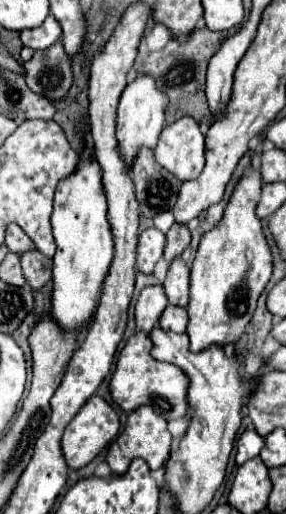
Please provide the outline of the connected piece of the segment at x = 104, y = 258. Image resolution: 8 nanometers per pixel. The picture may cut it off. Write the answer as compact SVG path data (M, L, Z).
M87 148L79 154L77 170L57 184L51 224L57 242L53 258L51 314L65 330L81 330L89 326L91 316L95 314L99 288L113 260L113 234L107 220L107 196L101 182L101 166Z

